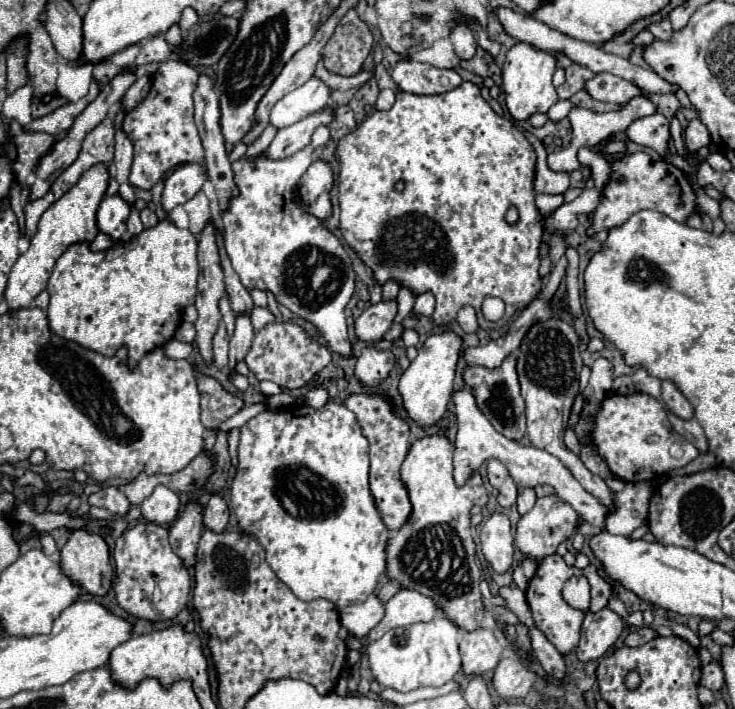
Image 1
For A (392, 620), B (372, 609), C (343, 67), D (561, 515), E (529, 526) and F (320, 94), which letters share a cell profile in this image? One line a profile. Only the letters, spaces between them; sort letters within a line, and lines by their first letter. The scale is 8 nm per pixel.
A
B
C
D E
F

